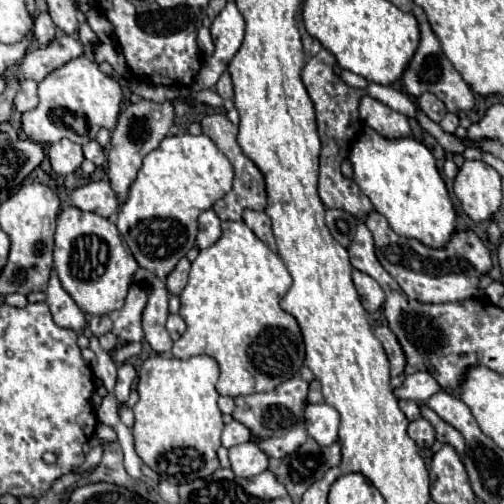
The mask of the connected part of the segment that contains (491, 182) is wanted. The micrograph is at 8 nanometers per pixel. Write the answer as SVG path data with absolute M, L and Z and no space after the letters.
M465 159L465 163L457 171L453 191L455 191L457 199L461 201L461 209L473 221L487 221L501 205L501 177L499 177L499 173L493 167L489 167L483 161L469 161L469 159Z

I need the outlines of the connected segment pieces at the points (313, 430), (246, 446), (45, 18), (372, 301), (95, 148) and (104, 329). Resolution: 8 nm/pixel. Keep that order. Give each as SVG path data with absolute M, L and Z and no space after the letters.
M309 403L305 409L305 427L321 447L329 447L337 441L339 413L327 403Z
M247 441L247 443L235 445L233 449L229 449L229 461L231 461L231 469L237 477L249 479L267 469L269 457L265 457L265 453L261 453L261 449L257 449L257 445L253 445L253 441Z
M41 11L41 13L37 15L33 33L35 33L35 39L37 39L41 45L47 45L47 43L51 43L51 41L55 39L57 27L53 25L53 21L51 21L51 17L49 17L47 11Z
M355 269L353 271L353 283L355 283L355 289L357 289L357 293L361 297L361 303L363 303L367 313L373 313L373 311L377 311L383 305L385 293L377 285L377 281L371 279L367 273L361 273L361 271Z
M89 141L85 147L83 147L83 153L89 161L93 161L95 165L103 165L105 163L105 151L103 147L97 143L97 141Z
M103 315L103 317L91 317L91 319L89 319L89 331L91 331L95 337L101 337L101 335L109 333L111 327L113 327L113 323L111 323L111 319L109 319L107 315Z

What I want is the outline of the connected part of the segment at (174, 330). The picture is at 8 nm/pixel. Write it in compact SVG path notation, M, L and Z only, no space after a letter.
M169 315L167 317L167 331L169 331L171 339L177 341L183 335L183 331L185 331L185 321L179 315Z

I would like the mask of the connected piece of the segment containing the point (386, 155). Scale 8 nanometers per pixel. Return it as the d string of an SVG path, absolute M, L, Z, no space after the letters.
M367 127L353 143L349 161L353 163L355 183L371 199L375 211L389 221L397 235L417 239L433 249L443 249L449 243L457 229L457 215L435 159L423 143L411 137L391 141Z

